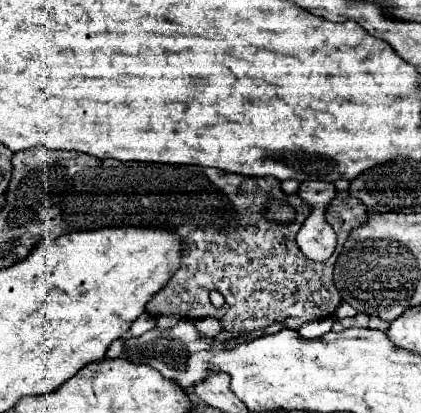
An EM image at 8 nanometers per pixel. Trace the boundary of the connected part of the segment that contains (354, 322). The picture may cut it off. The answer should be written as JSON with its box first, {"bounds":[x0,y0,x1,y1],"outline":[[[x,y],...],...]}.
{"bounds":[339,312,369,328],"outline":[[[357,312],[357,316],[345,318],[345,320],[339,320],[339,322],[343,324],[343,328],[363,328],[363,326],[367,326],[367,320],[369,320],[369,314]]]}

